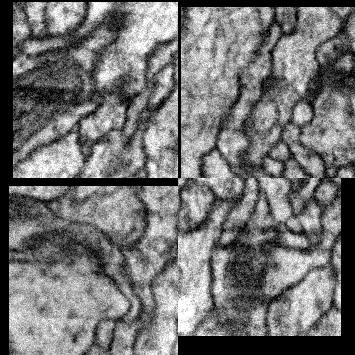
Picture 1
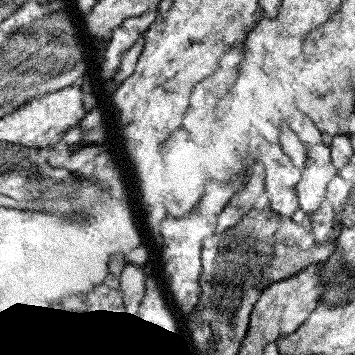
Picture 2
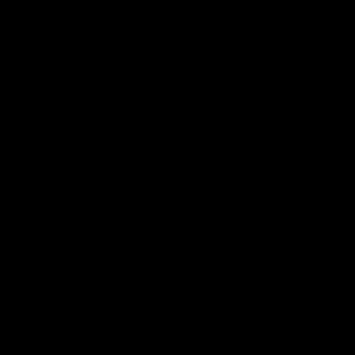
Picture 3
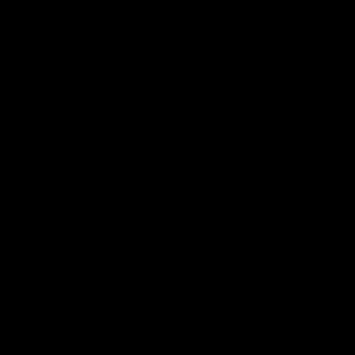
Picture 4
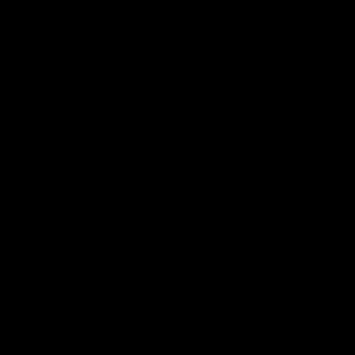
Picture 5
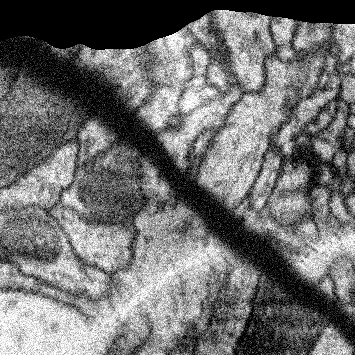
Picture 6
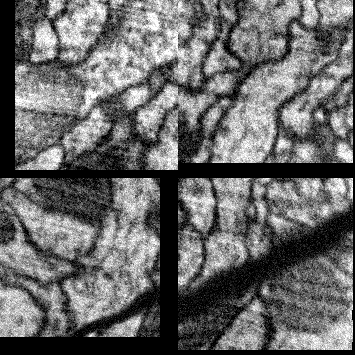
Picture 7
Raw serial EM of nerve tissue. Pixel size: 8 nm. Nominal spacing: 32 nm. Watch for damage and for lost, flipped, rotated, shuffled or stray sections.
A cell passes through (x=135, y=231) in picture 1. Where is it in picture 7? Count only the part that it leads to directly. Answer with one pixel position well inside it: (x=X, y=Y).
(x=62, y=235)

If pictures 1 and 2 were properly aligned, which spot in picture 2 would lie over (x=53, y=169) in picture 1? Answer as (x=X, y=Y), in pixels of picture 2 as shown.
(x=42, y=126)

